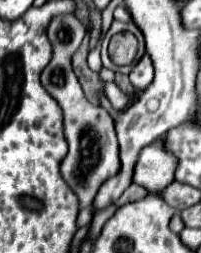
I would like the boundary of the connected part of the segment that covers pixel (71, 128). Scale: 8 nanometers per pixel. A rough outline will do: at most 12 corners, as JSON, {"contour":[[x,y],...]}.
{"contour":[[55,17],[41,83],[63,109],[65,183],[85,225],[121,169],[113,119],[73,73],[85,25]]}

